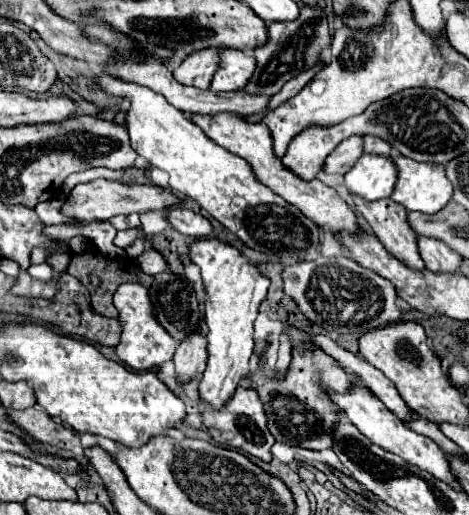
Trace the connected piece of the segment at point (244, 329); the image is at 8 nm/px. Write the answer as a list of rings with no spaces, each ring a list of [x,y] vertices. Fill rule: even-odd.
[[[205,237],[189,245],[189,255],[201,269],[205,287],[205,323],[207,323],[207,369],[199,381],[199,399],[221,409],[235,393],[239,381],[249,373],[253,353],[253,321],[267,295],[269,279],[235,247],[215,237]]]

